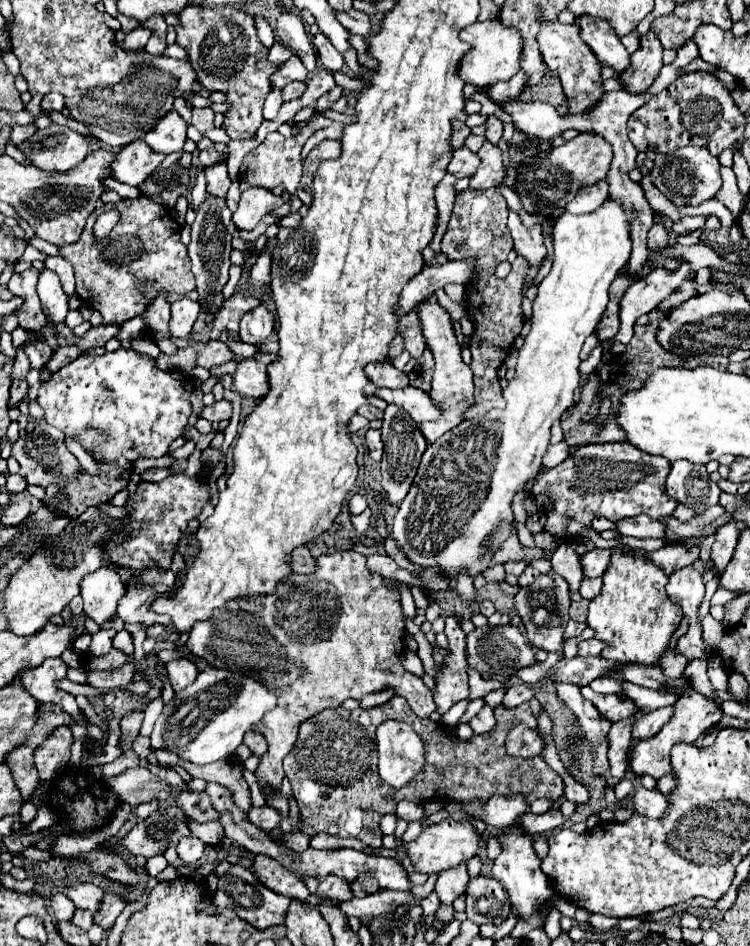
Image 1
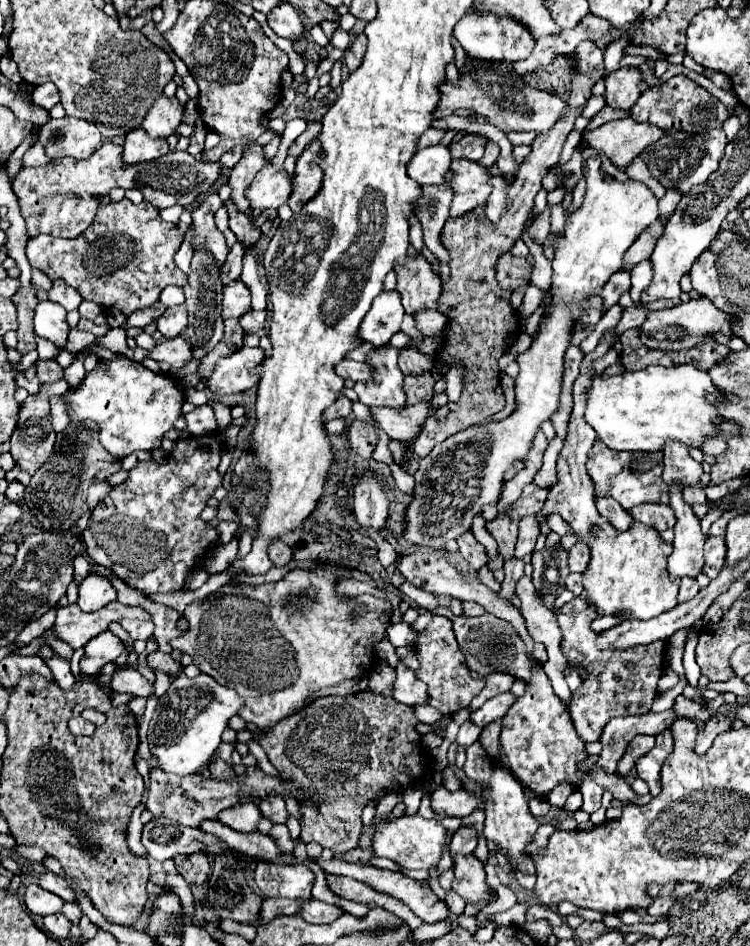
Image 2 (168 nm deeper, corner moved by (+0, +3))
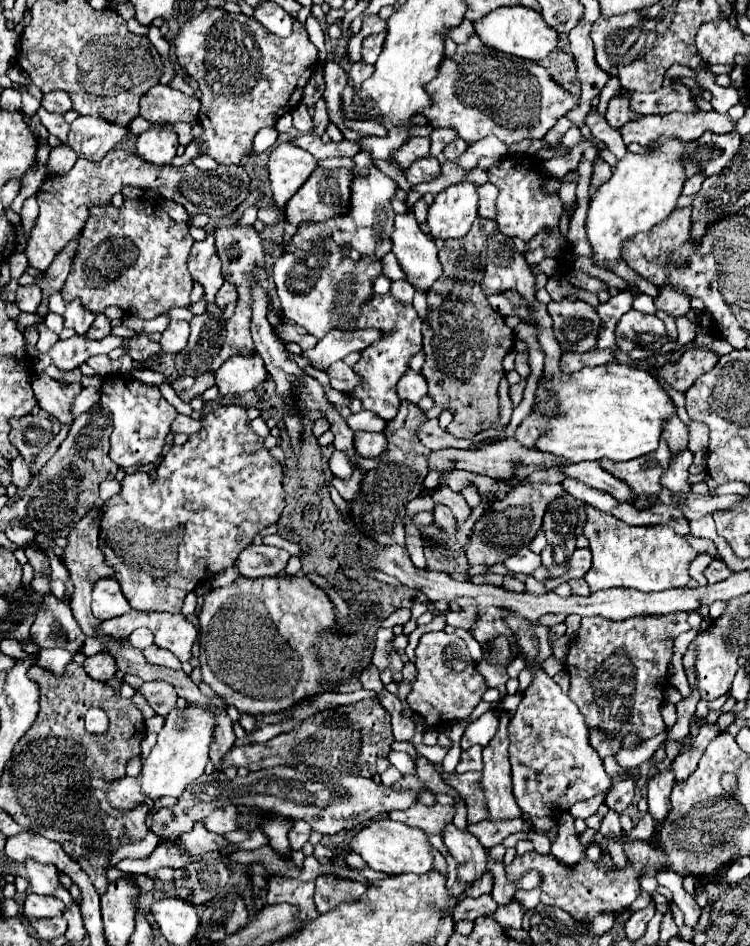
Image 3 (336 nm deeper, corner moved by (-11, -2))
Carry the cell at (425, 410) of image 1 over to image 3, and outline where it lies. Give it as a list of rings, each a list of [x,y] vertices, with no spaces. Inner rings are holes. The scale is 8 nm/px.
[[[374,294],[374,300],[368,306],[364,306],[364,314],[360,314],[354,328],[378,328],[384,332],[384,338],[362,350],[362,358],[354,366],[354,370],[362,376],[362,384],[348,394],[358,396],[366,410],[372,410],[382,418],[392,420],[400,408],[396,384],[404,376],[404,370],[408,370],[410,358],[422,348],[422,322],[412,304],[400,304],[390,294],[386,296]]]

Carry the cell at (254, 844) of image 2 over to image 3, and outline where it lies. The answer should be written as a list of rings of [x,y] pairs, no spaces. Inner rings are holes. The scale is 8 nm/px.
[[[196,822],[192,832],[180,836],[180,846],[186,848],[192,856],[202,856],[206,852],[218,852],[220,848],[232,846],[232,844],[226,842],[222,836],[210,832],[208,828],[204,828],[202,822]]]

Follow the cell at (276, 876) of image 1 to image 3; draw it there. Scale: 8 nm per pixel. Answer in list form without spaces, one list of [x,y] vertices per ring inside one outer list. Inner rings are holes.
[[[270,876],[268,878],[268,904],[296,904],[300,906],[300,920],[314,920],[318,918],[318,910],[314,906],[314,882],[302,882],[284,876]]]

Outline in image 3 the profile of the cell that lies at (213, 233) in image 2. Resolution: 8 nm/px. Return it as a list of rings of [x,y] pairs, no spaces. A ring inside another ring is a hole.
[[[216,228],[206,230],[206,240],[194,242],[192,252],[188,256],[188,270],[196,282],[204,286],[204,296],[208,302],[214,302],[218,288],[224,282],[222,262],[216,254]]]

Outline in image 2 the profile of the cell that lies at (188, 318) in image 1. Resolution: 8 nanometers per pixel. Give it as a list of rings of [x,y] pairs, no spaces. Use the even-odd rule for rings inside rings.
[[[185,305],[169,307],[169,309],[157,319],[157,331],[161,331],[161,335],[167,337],[167,339],[179,337],[181,331],[185,329],[185,325],[187,325]]]

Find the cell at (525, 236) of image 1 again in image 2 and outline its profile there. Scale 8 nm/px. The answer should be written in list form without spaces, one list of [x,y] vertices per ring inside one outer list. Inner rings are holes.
[[[491,177],[489,185],[493,185],[493,193],[489,195],[489,201],[485,203],[485,217],[489,221],[499,221],[499,217],[503,215],[505,211],[505,201],[507,201],[507,191],[509,191],[509,185],[499,177]]]

